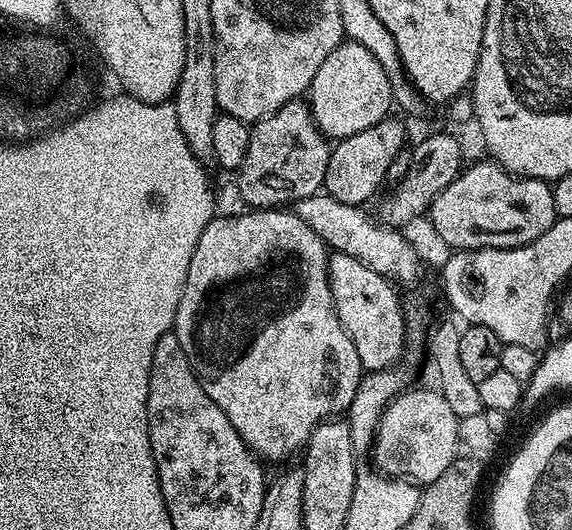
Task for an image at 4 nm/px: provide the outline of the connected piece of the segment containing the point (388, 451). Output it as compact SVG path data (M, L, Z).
M429 389L410 390L395 395L378 418L372 461L383 474L405 477L415 484L425 485L436 481L436 477L440 477L440 473L444 473L444 469L459 458L459 418L452 413L448 401L444 401L440 393Z

